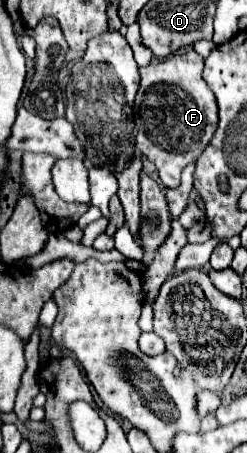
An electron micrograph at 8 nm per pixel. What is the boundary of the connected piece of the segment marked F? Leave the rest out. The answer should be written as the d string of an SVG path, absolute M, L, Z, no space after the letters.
M195 51L177 53L169 59L139 67L141 85L135 95L135 149L157 165L165 187L181 183L181 171L207 147L217 129L215 95L203 79L203 57Z

